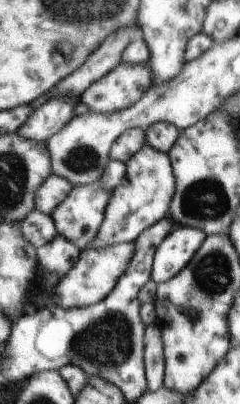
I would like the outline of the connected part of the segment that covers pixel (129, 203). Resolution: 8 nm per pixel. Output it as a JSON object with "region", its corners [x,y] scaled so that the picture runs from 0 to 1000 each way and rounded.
{"region":[[[617,351],[521,403],[529,421],[508,448],[463,478],[438,540],[375,614],[433,614],[475,604],[554,599],[608,564],[708,532],[708,505],[729,480],[733,441],[704,376],[642,369]]]}

